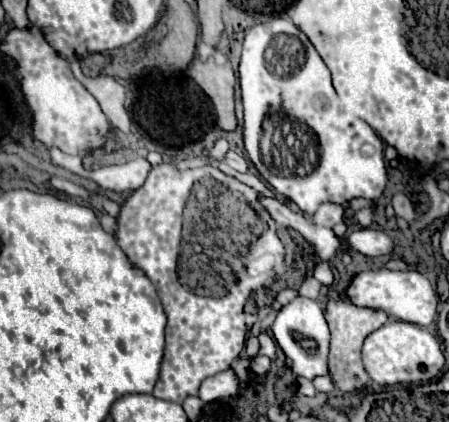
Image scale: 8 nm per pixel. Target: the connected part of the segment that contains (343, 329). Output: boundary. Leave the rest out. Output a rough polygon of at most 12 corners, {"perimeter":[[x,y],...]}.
{"perimeter":[[348,298],[328,302],[330,376],[342,392],[370,380],[362,342],[388,322]]}

